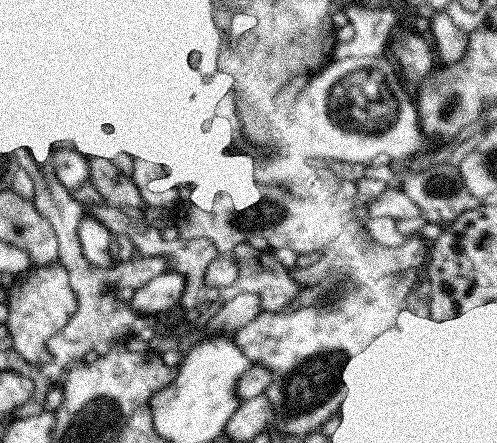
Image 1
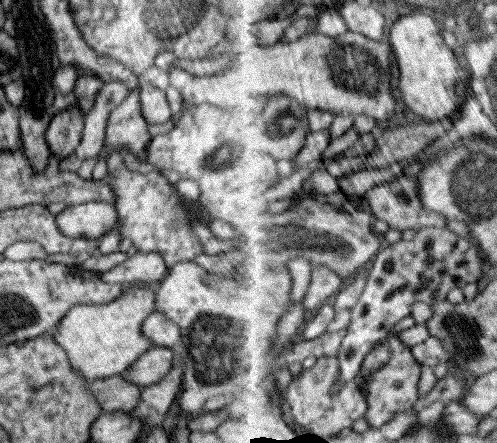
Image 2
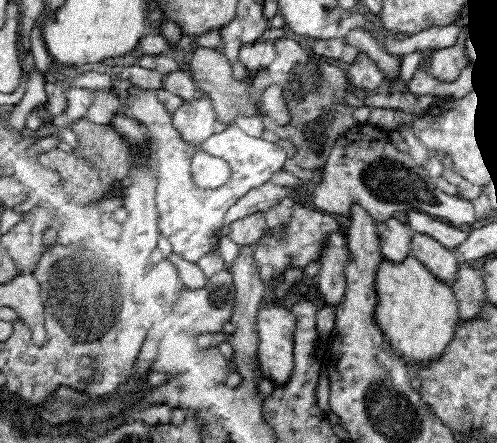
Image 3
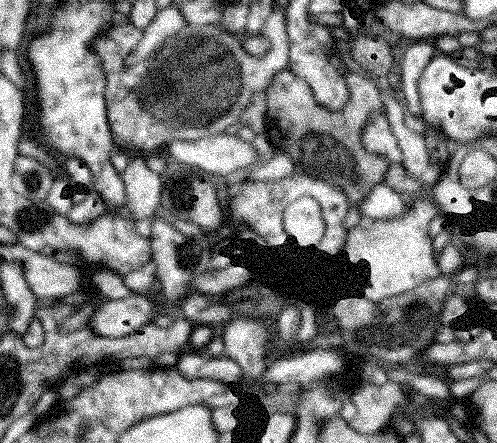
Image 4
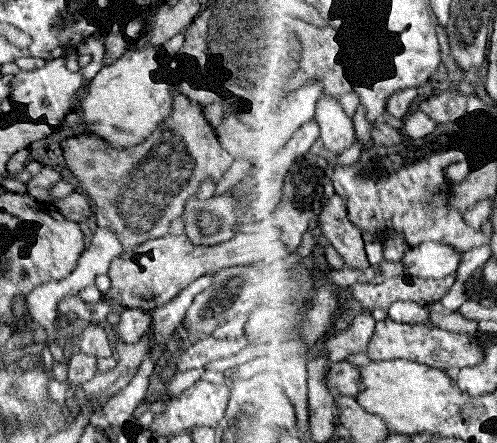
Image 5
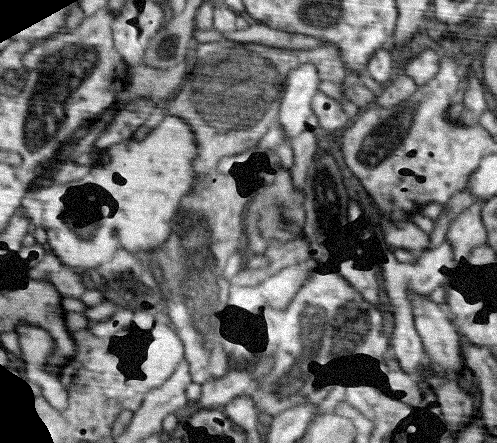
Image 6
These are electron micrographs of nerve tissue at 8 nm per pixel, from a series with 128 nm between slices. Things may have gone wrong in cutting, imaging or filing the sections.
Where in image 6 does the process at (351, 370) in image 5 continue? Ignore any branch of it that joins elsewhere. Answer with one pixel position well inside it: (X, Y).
(484, 329)

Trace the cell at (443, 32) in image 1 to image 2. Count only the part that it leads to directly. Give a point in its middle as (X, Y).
(480, 55)

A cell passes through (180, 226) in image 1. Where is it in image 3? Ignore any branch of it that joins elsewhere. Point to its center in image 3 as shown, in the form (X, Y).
(193, 218)

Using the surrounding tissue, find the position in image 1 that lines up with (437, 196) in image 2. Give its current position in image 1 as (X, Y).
(465, 186)

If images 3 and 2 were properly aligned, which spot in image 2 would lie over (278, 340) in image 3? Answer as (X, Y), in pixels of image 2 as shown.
(74, 225)

